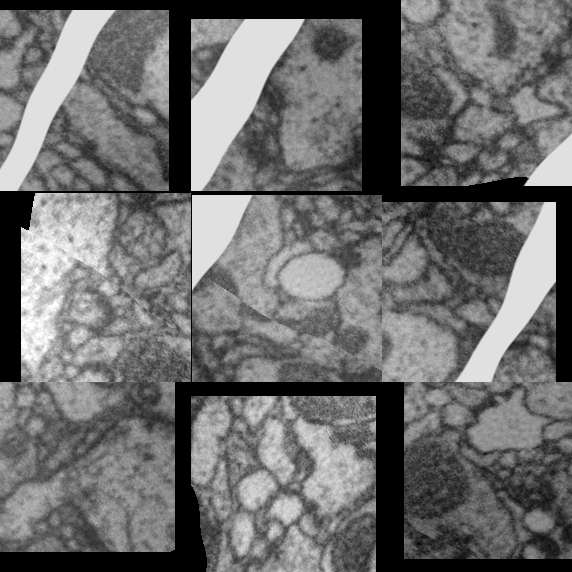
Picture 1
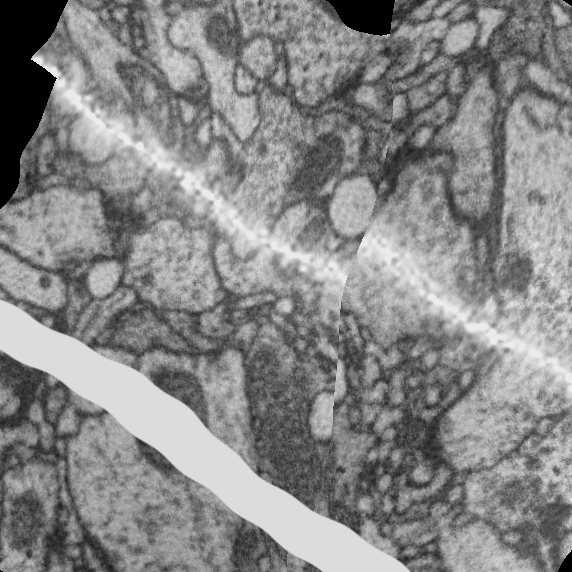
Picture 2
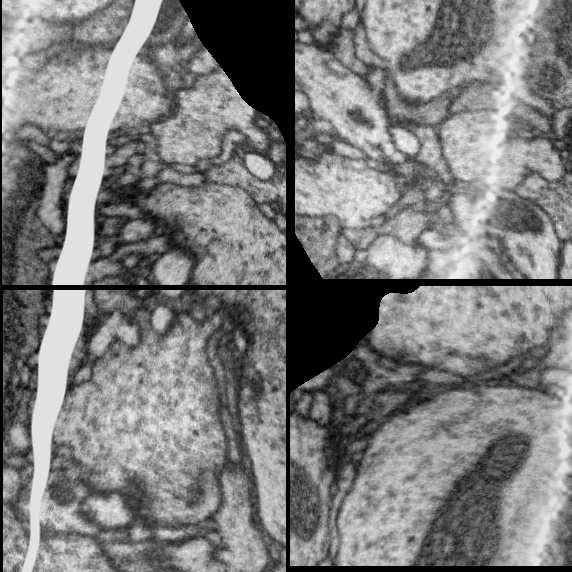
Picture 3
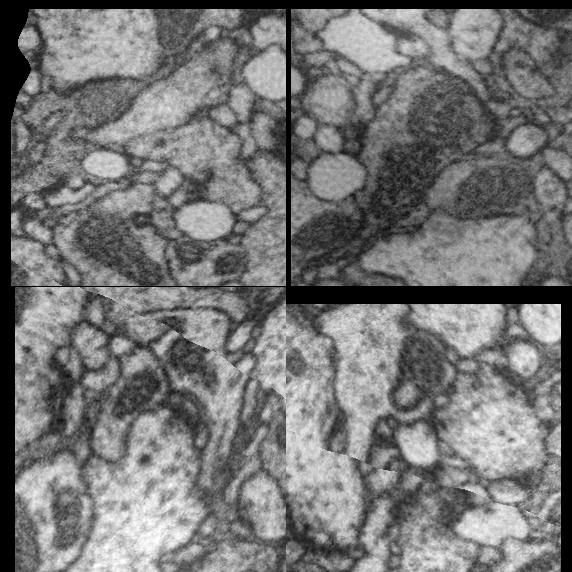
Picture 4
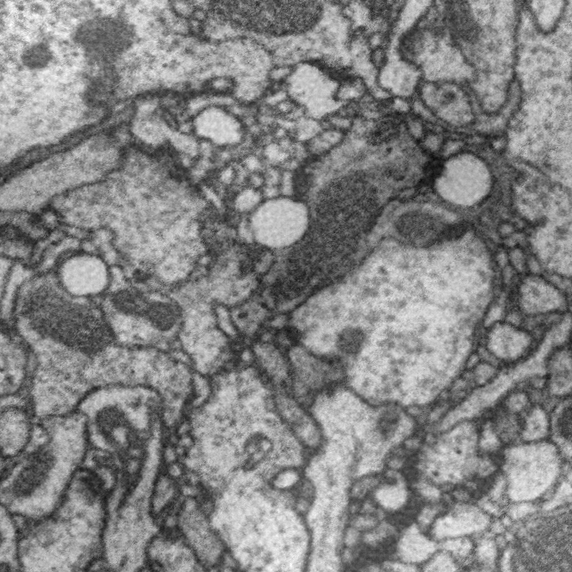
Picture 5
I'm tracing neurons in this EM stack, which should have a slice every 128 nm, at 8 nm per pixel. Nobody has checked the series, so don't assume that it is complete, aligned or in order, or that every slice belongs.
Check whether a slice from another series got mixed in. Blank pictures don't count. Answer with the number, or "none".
none

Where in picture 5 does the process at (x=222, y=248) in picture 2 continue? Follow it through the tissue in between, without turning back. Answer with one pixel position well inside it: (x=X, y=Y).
(x=210, y=349)

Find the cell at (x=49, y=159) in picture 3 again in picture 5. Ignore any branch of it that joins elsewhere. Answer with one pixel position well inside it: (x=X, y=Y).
(x=432, y=144)

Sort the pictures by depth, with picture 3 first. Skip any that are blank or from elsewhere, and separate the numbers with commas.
3, 2, 5, 4, 1

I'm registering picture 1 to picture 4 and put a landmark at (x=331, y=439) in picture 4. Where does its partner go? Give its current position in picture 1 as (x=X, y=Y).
(x=284, y=112)

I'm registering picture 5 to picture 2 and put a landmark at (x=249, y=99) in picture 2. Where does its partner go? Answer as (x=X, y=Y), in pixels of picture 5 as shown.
(x=59, y=429)

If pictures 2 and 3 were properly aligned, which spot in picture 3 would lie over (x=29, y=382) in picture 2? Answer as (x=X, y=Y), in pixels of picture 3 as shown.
(x=339, y=76)

